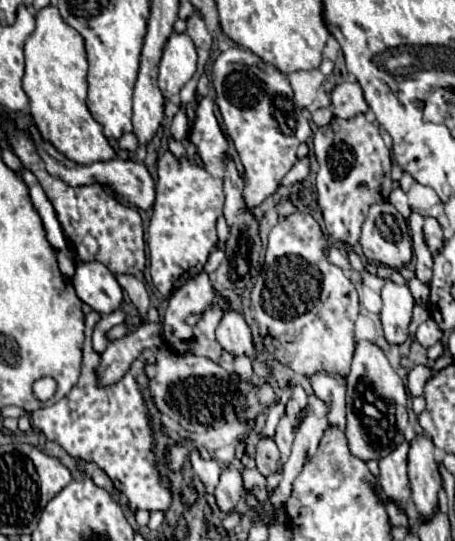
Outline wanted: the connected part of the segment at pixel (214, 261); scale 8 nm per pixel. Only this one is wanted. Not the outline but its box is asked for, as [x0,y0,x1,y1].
[204,247,226,273]

